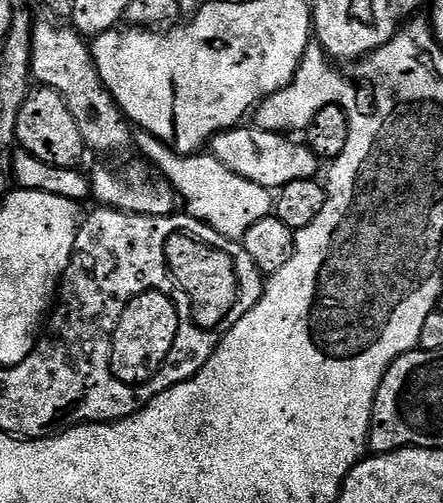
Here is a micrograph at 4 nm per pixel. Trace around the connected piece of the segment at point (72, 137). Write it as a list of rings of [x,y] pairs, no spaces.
[[[36,87],[29,92],[28,98],[18,111],[18,127],[16,140],[19,148],[25,153],[34,155],[34,159],[42,159],[42,163],[50,163],[54,167],[75,169],[81,163],[86,146],[82,135],[78,135],[78,123],[74,123],[74,115],[70,115],[70,107],[58,95],[58,91]]]

